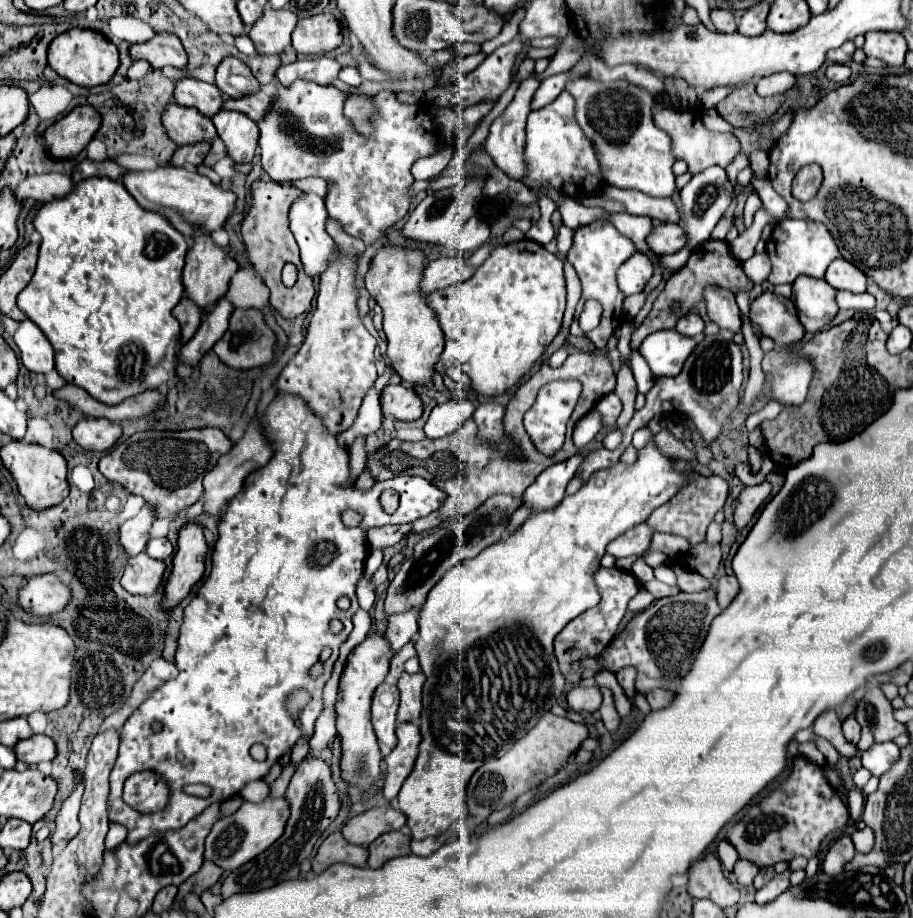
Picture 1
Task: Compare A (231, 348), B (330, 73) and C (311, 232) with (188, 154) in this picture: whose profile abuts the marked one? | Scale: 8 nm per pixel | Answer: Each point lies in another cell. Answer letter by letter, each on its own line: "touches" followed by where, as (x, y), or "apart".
A: apart
B: apart
C: apart

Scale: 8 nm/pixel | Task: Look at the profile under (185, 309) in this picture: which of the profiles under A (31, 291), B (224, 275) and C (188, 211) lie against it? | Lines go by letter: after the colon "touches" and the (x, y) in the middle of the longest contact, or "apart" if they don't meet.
A: touches (177, 319)
B: touches (194, 302)
C: apart

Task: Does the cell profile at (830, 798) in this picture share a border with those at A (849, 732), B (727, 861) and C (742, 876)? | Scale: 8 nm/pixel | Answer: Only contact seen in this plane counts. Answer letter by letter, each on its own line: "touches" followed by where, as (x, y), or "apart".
A: apart
B: touches (733, 847)
C: touches (749, 861)

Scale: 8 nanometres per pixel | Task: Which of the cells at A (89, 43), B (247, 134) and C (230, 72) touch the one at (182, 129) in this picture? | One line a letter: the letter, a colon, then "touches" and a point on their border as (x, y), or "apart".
A: apart
B: touches (214, 127)
C: apart

